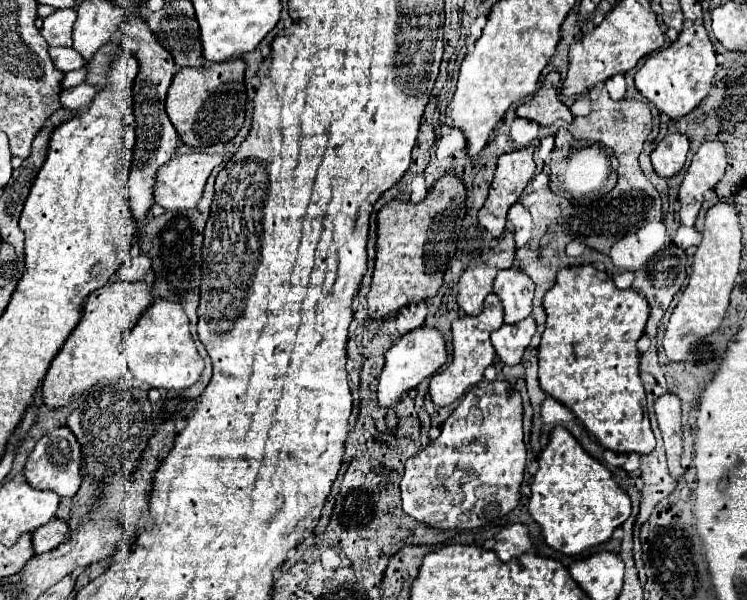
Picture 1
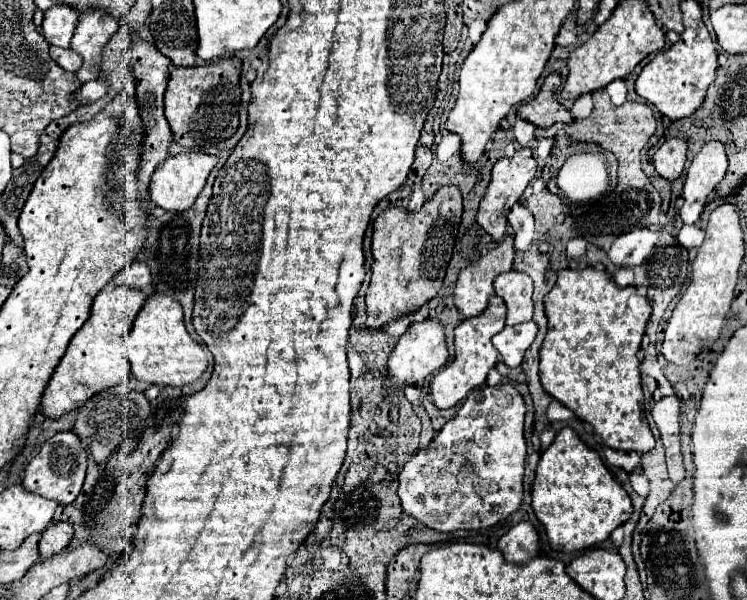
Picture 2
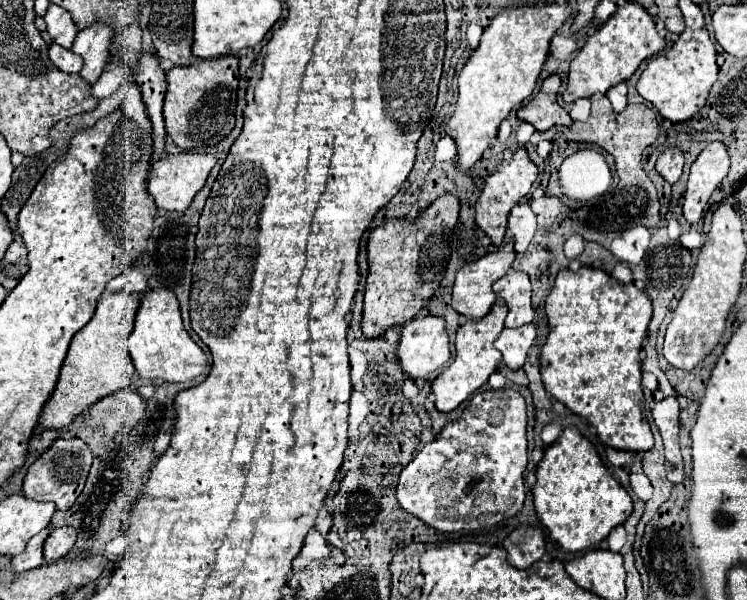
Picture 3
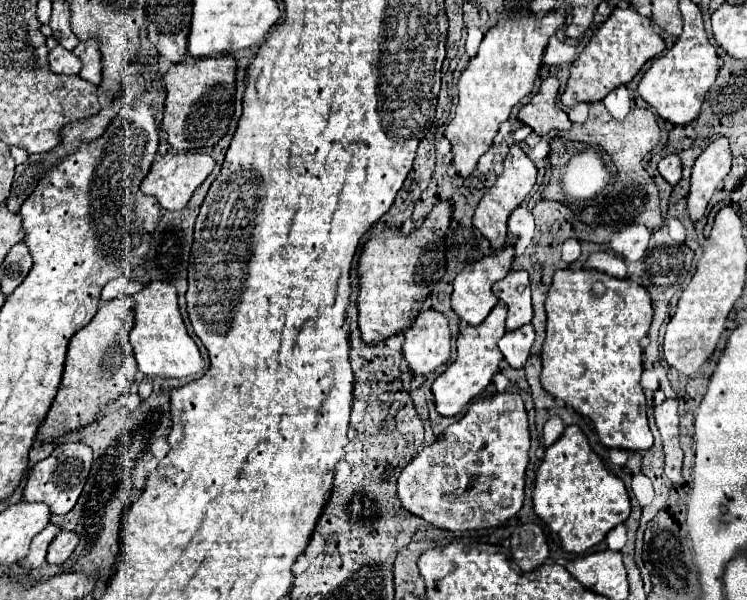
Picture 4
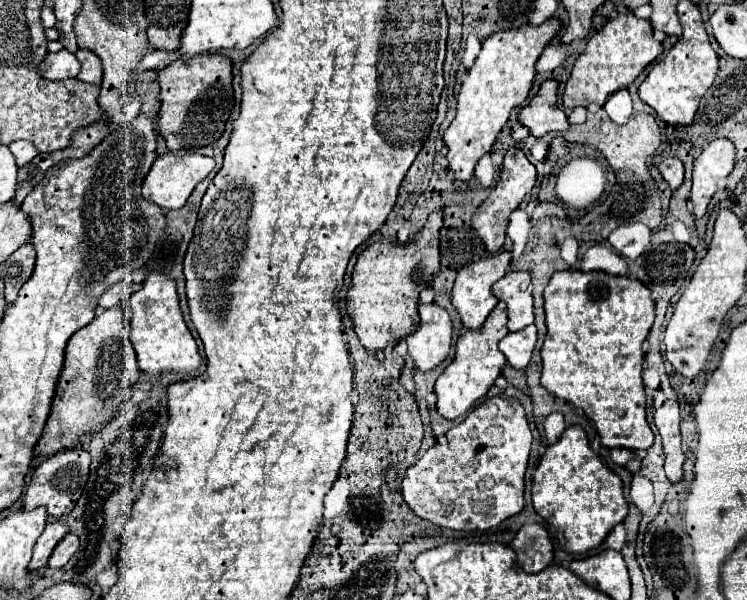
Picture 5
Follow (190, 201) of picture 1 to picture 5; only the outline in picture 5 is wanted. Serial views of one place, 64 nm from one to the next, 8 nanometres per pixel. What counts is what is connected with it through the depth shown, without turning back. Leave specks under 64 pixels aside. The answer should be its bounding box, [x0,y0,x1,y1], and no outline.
[142,154,214,210]

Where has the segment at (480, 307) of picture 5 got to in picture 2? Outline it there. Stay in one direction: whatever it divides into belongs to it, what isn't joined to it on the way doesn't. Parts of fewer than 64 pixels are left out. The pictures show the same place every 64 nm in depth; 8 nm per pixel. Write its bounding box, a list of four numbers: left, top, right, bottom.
[454,236,514,316]

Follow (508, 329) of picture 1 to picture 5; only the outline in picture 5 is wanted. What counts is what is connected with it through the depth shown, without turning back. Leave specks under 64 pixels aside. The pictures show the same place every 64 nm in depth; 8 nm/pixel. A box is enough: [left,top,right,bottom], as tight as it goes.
[500,324,536,370]

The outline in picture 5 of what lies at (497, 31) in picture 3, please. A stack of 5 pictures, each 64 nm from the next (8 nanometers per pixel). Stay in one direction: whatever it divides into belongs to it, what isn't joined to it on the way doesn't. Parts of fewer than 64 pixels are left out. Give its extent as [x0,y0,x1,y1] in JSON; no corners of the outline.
[444,18,560,182]

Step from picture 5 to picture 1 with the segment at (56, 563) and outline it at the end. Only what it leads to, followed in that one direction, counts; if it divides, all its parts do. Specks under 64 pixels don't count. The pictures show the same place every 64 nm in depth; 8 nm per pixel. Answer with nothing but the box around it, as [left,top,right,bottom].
[34,518,70,554]

